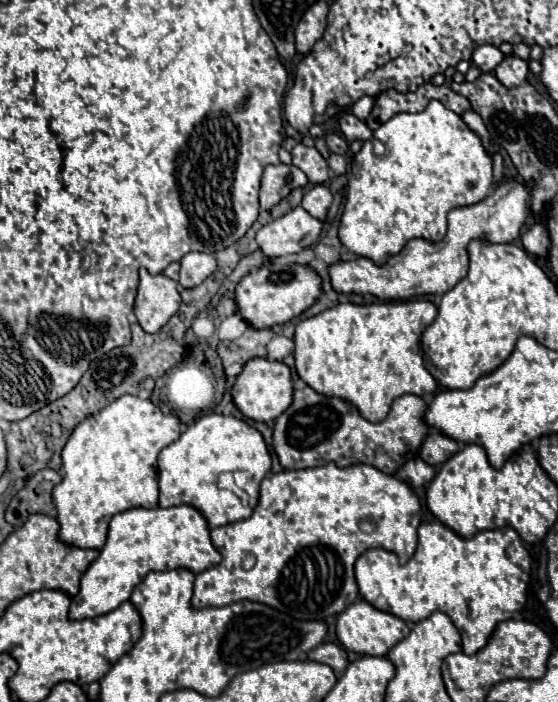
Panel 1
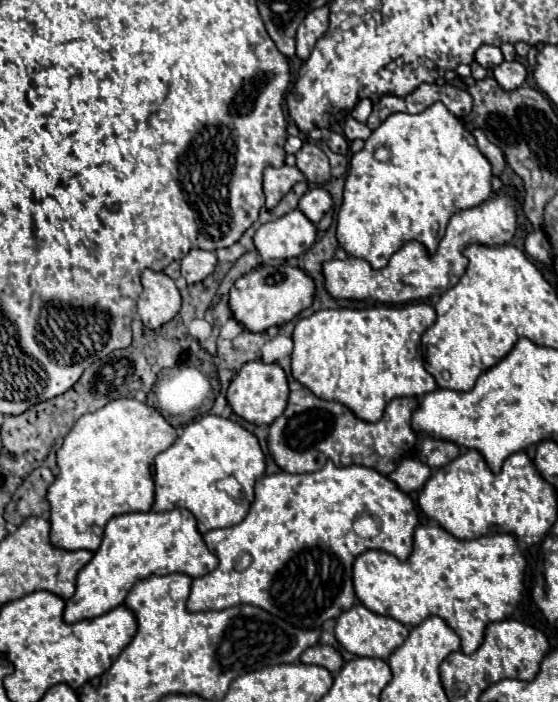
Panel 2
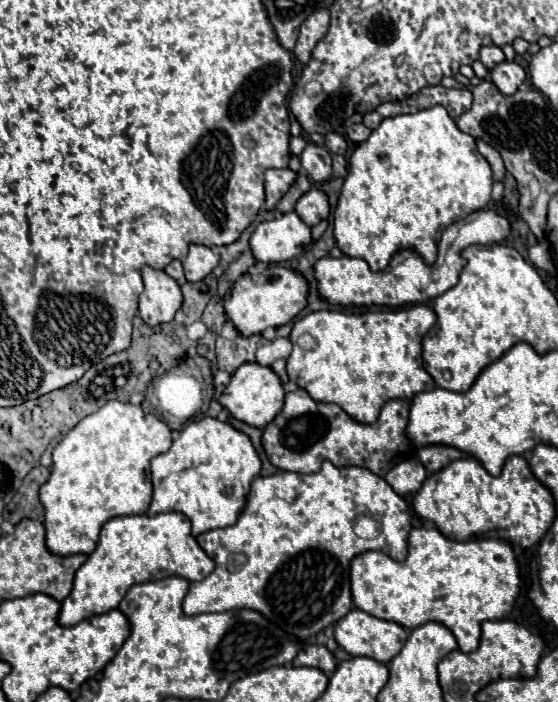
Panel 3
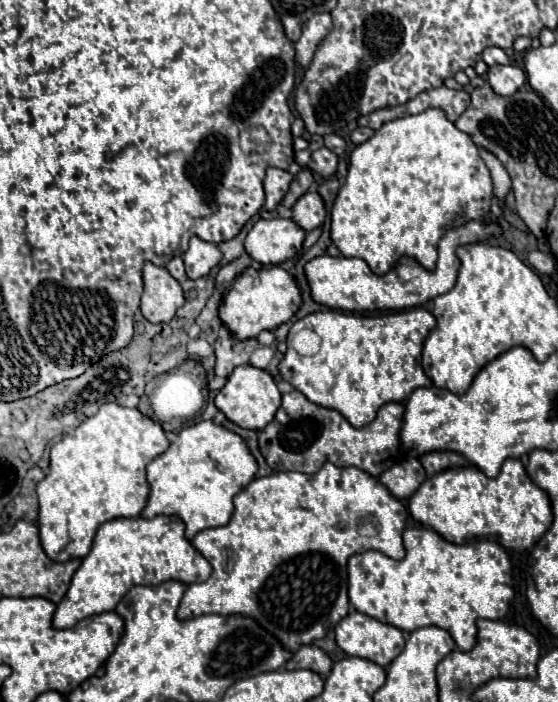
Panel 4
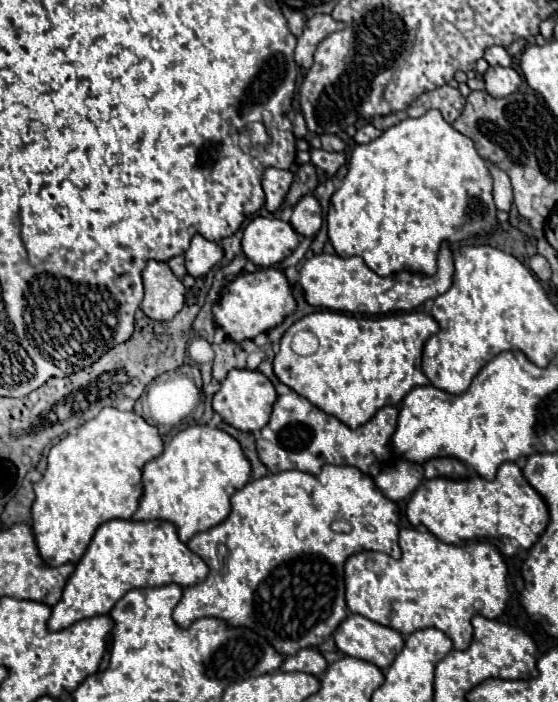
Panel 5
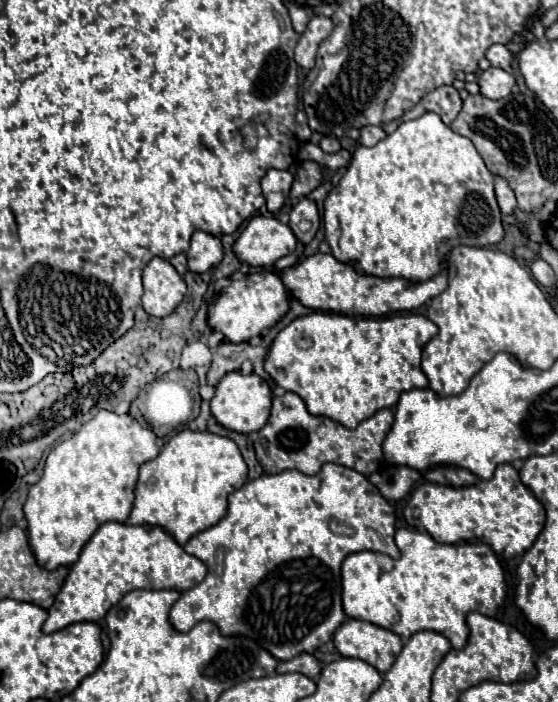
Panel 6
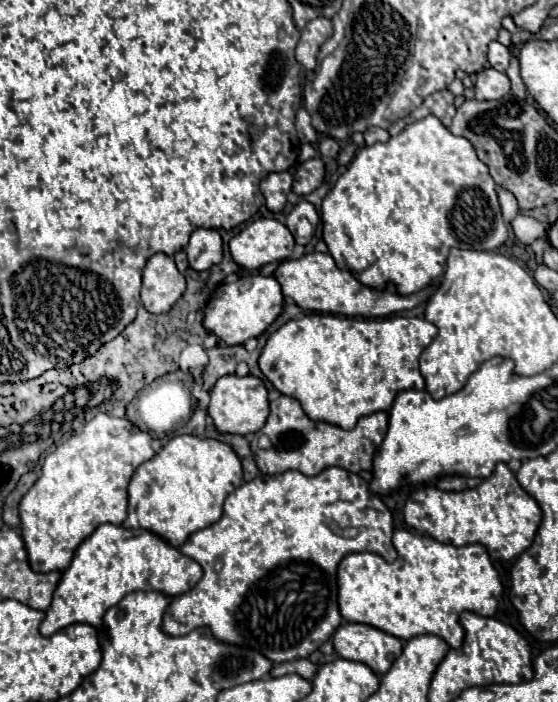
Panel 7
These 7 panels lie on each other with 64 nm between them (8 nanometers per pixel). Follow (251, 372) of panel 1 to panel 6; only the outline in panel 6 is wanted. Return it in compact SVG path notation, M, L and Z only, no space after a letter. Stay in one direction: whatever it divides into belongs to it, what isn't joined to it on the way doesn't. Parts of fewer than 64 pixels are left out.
M228 372L216 386L216 394L210 400L212 416L230 430L250 434L258 432L268 422L268 412L272 408L272 390L258 374L242 374L242 372Z

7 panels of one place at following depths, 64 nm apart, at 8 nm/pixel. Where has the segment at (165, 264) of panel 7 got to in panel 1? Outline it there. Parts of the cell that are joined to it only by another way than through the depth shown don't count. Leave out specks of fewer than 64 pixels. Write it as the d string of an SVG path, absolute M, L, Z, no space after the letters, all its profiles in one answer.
M140 270L138 296L134 304L136 320L144 332L158 332L180 308L180 294L176 282L164 274L148 274Z

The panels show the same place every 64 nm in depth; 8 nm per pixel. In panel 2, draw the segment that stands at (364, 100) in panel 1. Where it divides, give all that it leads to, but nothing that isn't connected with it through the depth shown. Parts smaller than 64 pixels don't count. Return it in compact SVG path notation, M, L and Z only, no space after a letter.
M370 99L360 100L351 112L351 116L359 122L365 123L373 110L373 103Z

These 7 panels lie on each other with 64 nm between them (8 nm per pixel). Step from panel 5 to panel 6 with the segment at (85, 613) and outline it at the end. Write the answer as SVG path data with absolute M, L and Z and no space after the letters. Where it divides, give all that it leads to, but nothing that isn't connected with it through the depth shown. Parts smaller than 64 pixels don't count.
M120 522L102 524L80 552L78 562L70 568L56 602L48 610L44 632L62 630L74 622L102 622L106 612L130 590L176 588L180 592L200 584L206 568L202 560L184 552L174 536L162 526L130 526Z

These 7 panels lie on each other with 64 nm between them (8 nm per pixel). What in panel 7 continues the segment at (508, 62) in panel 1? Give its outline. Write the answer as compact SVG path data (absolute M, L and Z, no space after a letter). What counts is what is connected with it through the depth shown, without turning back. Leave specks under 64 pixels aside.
M494 68L480 70L476 74L474 88L478 100L500 100L506 94L510 94L510 78L504 72L498 72Z

